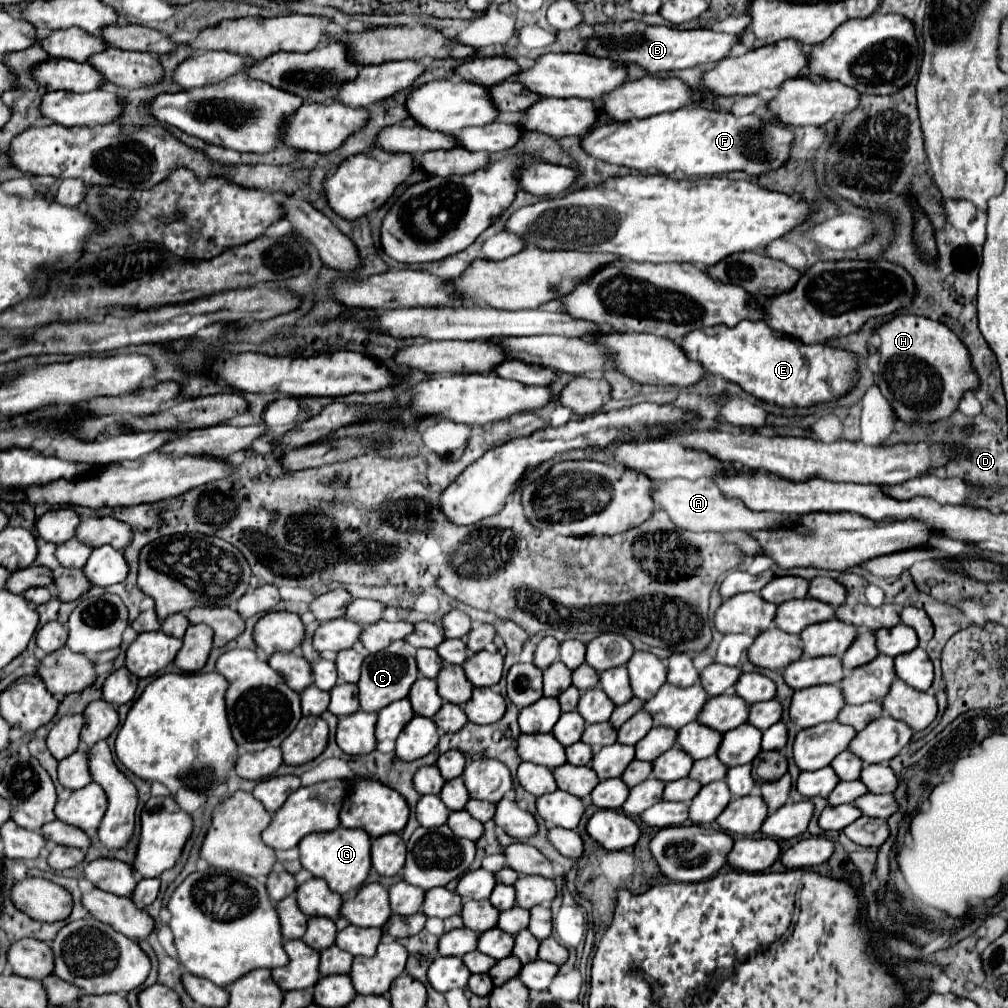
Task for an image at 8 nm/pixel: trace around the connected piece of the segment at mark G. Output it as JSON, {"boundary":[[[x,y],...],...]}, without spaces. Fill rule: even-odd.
{"boundary":[[[338,826],[330,832],[314,832],[300,840],[300,862],[302,866],[312,872],[316,878],[324,878],[330,890],[338,894],[346,894],[354,888],[360,888],[370,870],[370,836],[364,830],[350,830]]]}

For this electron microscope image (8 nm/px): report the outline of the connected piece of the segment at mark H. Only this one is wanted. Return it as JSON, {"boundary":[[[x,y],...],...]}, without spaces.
{"boundary":[[[900,314],[876,326],[876,334],[882,340],[878,348],[878,388],[884,398],[888,398],[900,420],[910,422],[918,418],[936,422],[948,418],[958,408],[964,392],[978,386],[978,376],[972,370],[966,346],[944,324],[924,316]]]}

